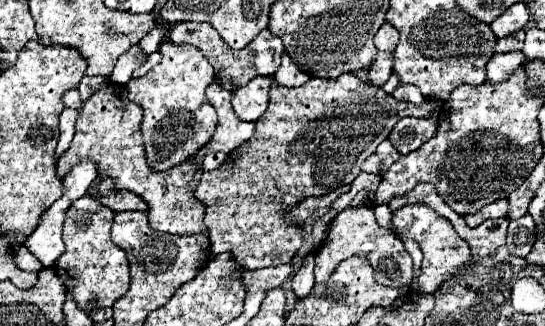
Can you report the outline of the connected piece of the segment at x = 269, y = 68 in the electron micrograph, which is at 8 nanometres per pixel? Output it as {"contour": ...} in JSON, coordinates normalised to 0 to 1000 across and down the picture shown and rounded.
{"contour":[[[360,67],[319,74],[312,104],[308,104],[308,123],[316,135],[349,135],[349,141],[363,147],[378,172],[378,184],[389,196],[404,258],[422,282],[451,264],[470,233],[503,233],[510,202],[514,202],[514,178],[521,166],[517,123],[510,110],[495,104],[492,92],[481,92],[473,104],[473,117],[462,123],[448,153],[426,153],[422,141],[415,141],[415,129],[404,117],[404,104],[396,104],[396,92],[389,80],[367,74],[367,67],[363,74]]]}

